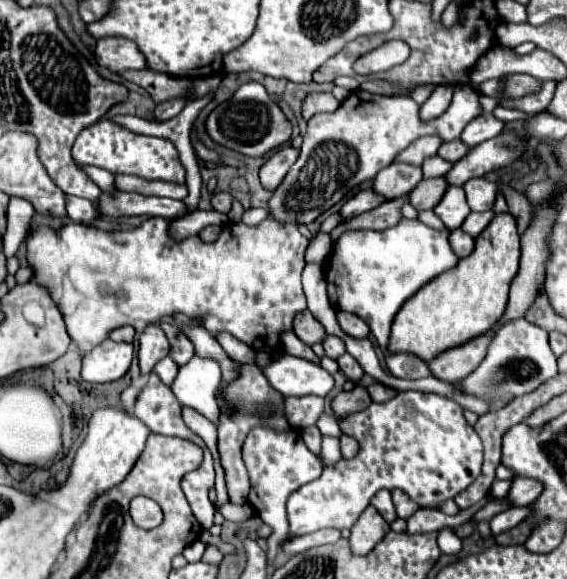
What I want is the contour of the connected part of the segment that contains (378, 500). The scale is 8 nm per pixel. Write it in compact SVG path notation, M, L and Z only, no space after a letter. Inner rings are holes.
M380 490L380 492L372 498L370 504L374 504L374 508L382 514L382 518L384 518L386 522L394 522L394 520L396 520L396 510L394 510L394 504L392 504L392 498L390 498L390 492L388 492L388 490Z

